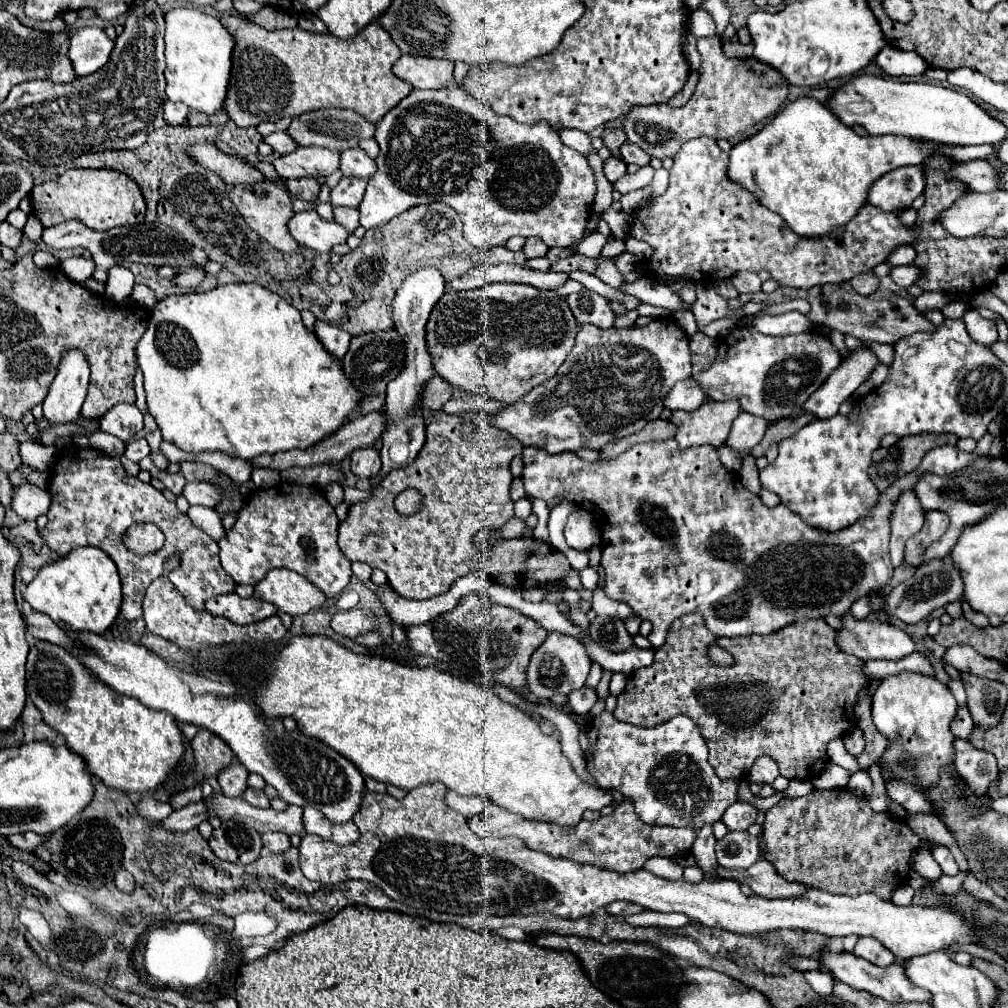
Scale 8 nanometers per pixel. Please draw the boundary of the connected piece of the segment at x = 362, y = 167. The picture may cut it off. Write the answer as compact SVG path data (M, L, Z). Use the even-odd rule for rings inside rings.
M352 147L340 153L340 171L348 177L370 179L376 173L376 163L360 147Z

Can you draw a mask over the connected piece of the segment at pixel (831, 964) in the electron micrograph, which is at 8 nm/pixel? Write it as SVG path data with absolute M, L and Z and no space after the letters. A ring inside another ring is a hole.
M826 951L822 955L822 961L824 961L824 967L828 969L828 973L832 973L834 979L850 985L850 987L856 987L858 991L868 991L870 995L874 997L882 997L886 999L888 1003L910 1003L910 1001L930 1001L932 997L928 995L928 991L912 985L908 981L908 977L904 975L904 965L902 965L902 959L896 959L890 967L874 967L872 963L860 959L860 957L854 957L852 953L834 953L834 951Z

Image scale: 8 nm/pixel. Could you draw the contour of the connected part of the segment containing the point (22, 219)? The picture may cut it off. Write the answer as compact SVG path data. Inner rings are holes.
M14 209L14 211L8 213L8 219L6 219L6 221L8 221L10 225L14 225L16 229L22 229L22 227L26 225L26 219L28 219L28 215L26 215L22 209Z

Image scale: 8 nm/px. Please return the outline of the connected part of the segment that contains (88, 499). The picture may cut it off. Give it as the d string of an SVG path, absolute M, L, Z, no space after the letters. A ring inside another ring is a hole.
M74 443L64 445L56 451L56 461L50 471L50 509L48 523L40 531L44 543L54 549L60 557L74 547L100 547L106 551L118 567L122 579L122 607L124 619L132 621L142 617L142 602L148 585L164 575L164 561L172 553L182 555L178 569L168 573L168 579L178 587L186 601L196 609L204 611L204 601L212 595L234 591L236 583L226 575L218 559L218 543L212 541L204 531L192 525L188 515L182 515L174 503L170 503L150 483L142 483L138 477L130 477L120 459L110 457L92 447L76 447ZM136 523L154 523L166 535L166 543L160 551L150 555L134 555L122 543L122 535Z

